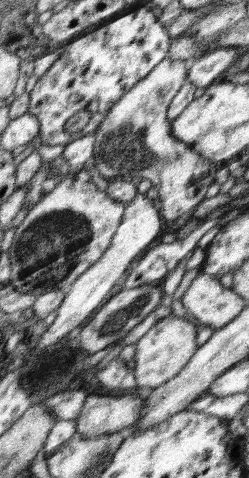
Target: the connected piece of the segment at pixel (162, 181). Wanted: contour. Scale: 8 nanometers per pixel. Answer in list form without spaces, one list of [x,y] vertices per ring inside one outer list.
[[[166,58],[124,97],[118,98],[108,118],[94,132],[96,140],[91,159],[93,168],[98,170],[98,179],[108,184],[116,179],[150,180],[159,192],[162,218],[165,218],[169,229],[179,226],[186,212],[194,210],[206,198],[206,190],[214,182],[214,174],[219,169],[172,135],[169,106],[185,84],[189,72],[190,64]]]

